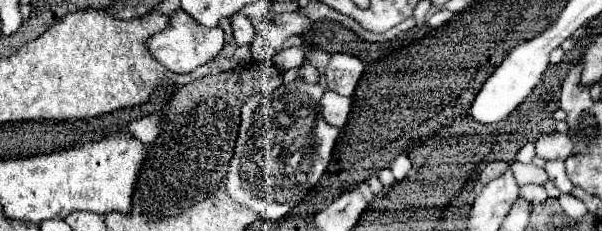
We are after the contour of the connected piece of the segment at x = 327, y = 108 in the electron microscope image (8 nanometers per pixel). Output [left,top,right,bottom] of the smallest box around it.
[320,91,350,129]

